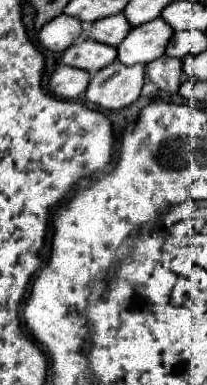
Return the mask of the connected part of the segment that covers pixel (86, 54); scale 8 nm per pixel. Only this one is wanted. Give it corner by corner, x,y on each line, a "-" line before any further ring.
77,40
61,56
63,64
87,70
89,74
95,74
97,70
105,68
115,58
117,58
117,48
105,46
95,40

